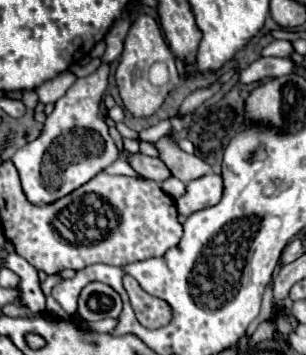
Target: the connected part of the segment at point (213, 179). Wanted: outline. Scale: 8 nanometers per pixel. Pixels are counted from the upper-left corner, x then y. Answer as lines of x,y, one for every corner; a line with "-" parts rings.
206,174
198,180
188,182
186,194
176,200
178,214
190,216
208,206
216,206
222,200
222,190
224,190
224,182
218,174

